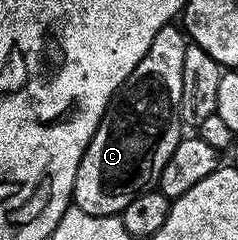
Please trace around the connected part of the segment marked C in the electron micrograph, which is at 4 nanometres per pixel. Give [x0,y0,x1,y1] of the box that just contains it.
[72,23,188,216]

